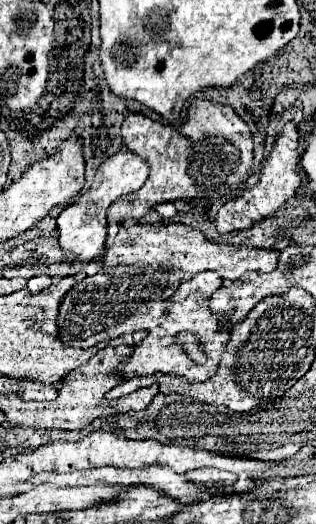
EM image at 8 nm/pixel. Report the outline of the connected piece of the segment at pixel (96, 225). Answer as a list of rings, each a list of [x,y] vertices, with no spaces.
[[[118,150],[116,154],[108,156],[96,170],[92,186],[80,194],[64,212],[58,216],[58,234],[60,234],[60,246],[66,252],[74,252],[78,260],[94,260],[104,250],[106,242],[106,210],[108,206],[124,196],[136,192],[148,178],[148,162],[142,160],[138,154],[130,150]]]

